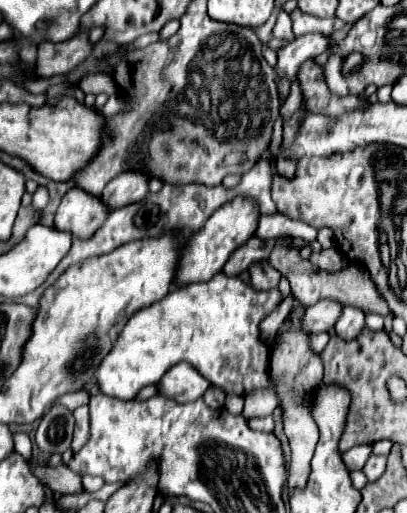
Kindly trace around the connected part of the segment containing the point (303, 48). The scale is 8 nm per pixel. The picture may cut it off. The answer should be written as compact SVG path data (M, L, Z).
M310 33L296 37L292 43L288 43L284 49L278 49L278 61L274 65L276 71L276 81L280 83L282 79L294 81L298 75L300 65L310 59L320 55L328 47L328 37L322 33Z

